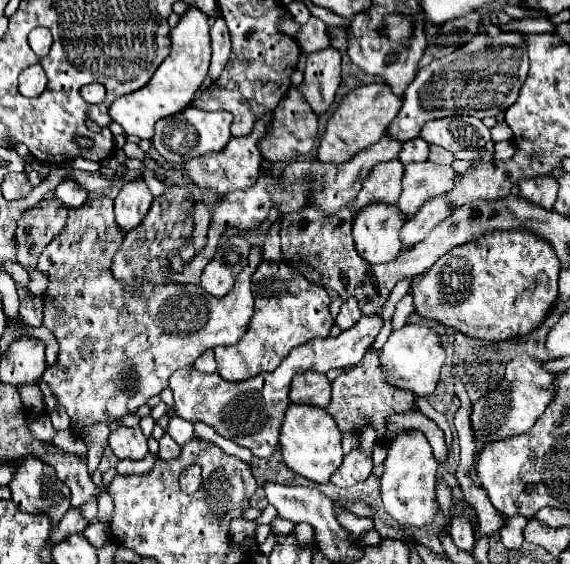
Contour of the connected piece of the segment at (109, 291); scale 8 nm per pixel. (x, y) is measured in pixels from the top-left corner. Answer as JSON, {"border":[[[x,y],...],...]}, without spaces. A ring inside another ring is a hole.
{"border":[[[97,196],[97,198],[89,198],[83,206],[75,208],[75,210],[69,210],[69,218],[67,218],[67,224],[65,228],[49,242],[49,246],[43,250],[41,258],[39,258],[39,272],[47,274],[49,278],[49,286],[43,294],[43,326],[49,328],[53,332],[53,336],[57,338],[59,342],[59,356],[57,356],[57,362],[51,364],[41,380],[39,380],[39,388],[43,392],[43,408],[45,408],[45,414],[51,414],[59,408],[65,408],[65,412],[69,414],[71,418],[71,430],[83,438],[87,434],[87,428],[89,426],[95,426],[95,424],[117,424],[123,416],[127,414],[135,414],[139,406],[147,404],[147,400],[155,394],[161,394],[161,390],[169,384],[169,378],[175,370],[183,368],[183,366],[189,366],[193,364],[205,350],[211,350],[215,346],[231,346],[231,344],[237,344],[241,338],[243,338],[243,332],[247,332],[247,324],[251,322],[251,316],[253,316],[253,294],[251,294],[251,276],[255,274],[257,266],[263,262],[263,250],[259,246],[253,246],[251,248],[251,254],[249,254],[249,264],[247,268],[243,268],[243,272],[237,276],[235,280],[235,286],[231,288],[231,292],[223,298],[215,298],[215,296],[207,296],[201,292],[199,286],[195,284],[143,284],[137,292],[133,288],[125,288],[121,282],[117,282],[111,274],[111,260],[115,256],[115,252],[119,250],[119,244],[123,240],[123,230],[119,228],[119,224],[115,224],[115,216],[113,216],[113,200],[107,198],[107,196]]]}

